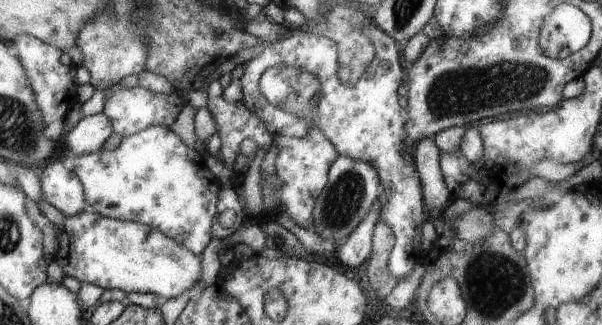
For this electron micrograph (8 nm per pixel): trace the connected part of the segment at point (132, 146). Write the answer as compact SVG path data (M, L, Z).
M151 125L134 135L123 137L116 149L105 150L102 147L92 153L71 156L67 165L83 183L90 213L152 226L195 254L202 254L211 240L212 214L217 209L218 192L222 185L207 168L205 157L186 146L168 126Z

